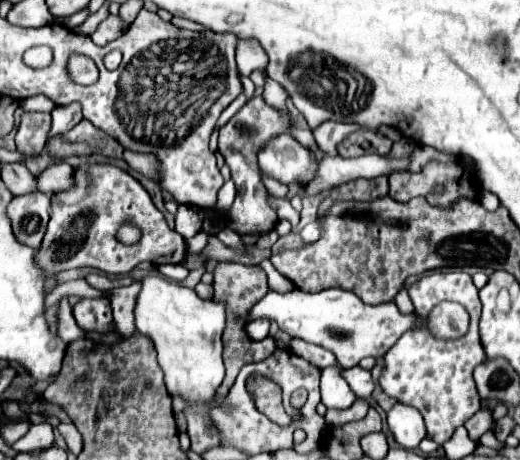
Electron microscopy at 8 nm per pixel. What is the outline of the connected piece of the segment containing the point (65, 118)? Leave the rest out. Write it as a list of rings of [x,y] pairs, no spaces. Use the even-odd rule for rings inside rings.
[[[71,103],[69,107],[55,107],[51,113],[53,121],[51,121],[51,129],[49,129],[49,139],[67,133],[73,125],[77,125],[81,121],[81,107],[77,107],[77,103]]]

